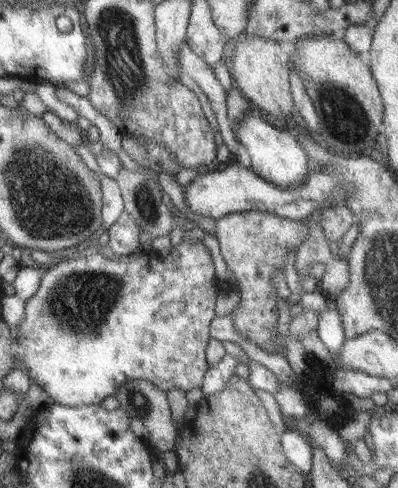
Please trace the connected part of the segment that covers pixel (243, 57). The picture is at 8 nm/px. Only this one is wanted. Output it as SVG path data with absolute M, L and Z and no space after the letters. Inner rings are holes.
M246 35L244 40L232 51L232 62L229 72L235 88L256 109L267 112L269 119L288 119L292 114L292 106L295 105L291 93L289 64L291 54L287 54L280 48L280 43L275 40L266 40L254 35Z

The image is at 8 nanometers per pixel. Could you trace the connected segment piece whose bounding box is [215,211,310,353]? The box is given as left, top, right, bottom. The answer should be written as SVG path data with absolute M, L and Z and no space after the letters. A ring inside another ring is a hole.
M240 212L230 214L216 221L215 236L218 239L222 256L233 280L224 285L223 291L240 294L240 304L231 312L231 317L244 339L256 344L265 352L272 353L281 346L277 343L278 333L278 290L273 276L284 266L284 258L292 248L306 241L310 231L310 219L290 220L268 212Z

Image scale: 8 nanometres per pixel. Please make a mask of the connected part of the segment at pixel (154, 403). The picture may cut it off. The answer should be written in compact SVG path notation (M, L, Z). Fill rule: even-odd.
M128 380L115 394L120 408L131 418L139 419L150 432L151 448L160 452L173 451L179 430L174 426L169 400L155 384L147 380Z

